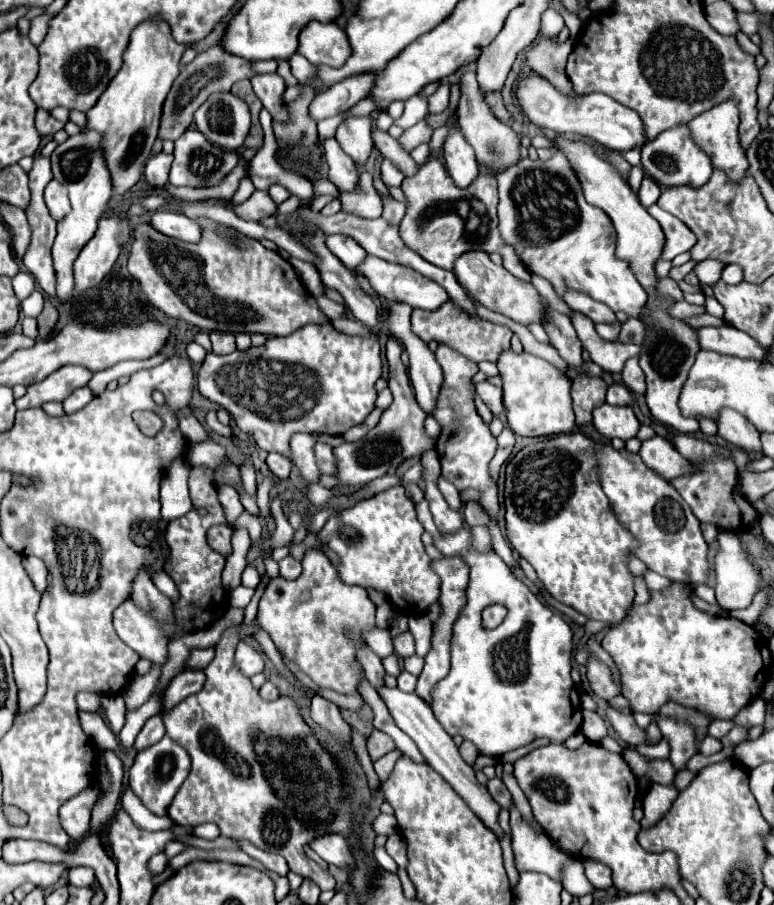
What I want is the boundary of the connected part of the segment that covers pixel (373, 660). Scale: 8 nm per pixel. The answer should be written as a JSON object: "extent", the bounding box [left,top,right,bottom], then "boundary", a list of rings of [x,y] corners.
{"extent":[358,646,386,688],"boundary":[[[366,646],[358,648],[358,660],[360,664],[364,666],[364,674],[366,674],[366,680],[374,686],[374,688],[382,688],[384,686],[384,676],[386,676],[386,670],[382,666],[382,660]]]}

